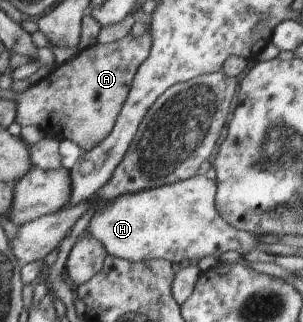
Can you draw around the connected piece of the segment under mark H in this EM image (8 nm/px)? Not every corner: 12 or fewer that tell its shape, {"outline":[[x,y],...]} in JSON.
{"outline":[[194,175],[124,194],[87,231],[110,256],[178,264],[243,256],[260,234]]}

